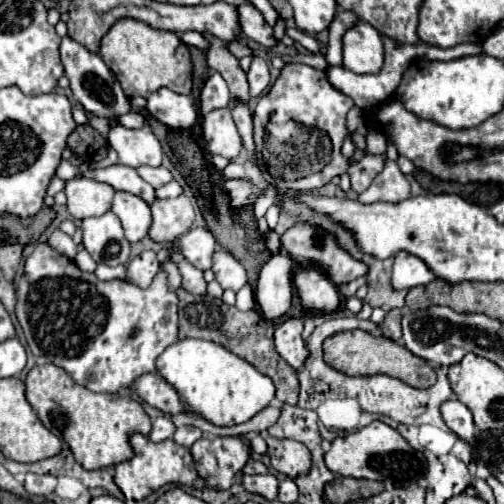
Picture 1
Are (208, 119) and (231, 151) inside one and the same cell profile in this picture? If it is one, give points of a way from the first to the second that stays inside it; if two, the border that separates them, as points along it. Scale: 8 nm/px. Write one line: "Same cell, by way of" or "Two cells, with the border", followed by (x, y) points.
Same cell, by way of (225, 133)

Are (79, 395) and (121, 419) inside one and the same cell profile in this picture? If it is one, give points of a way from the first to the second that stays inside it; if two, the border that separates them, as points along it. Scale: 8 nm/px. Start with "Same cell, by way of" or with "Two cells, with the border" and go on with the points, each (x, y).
Same cell, by way of (94, 420)

